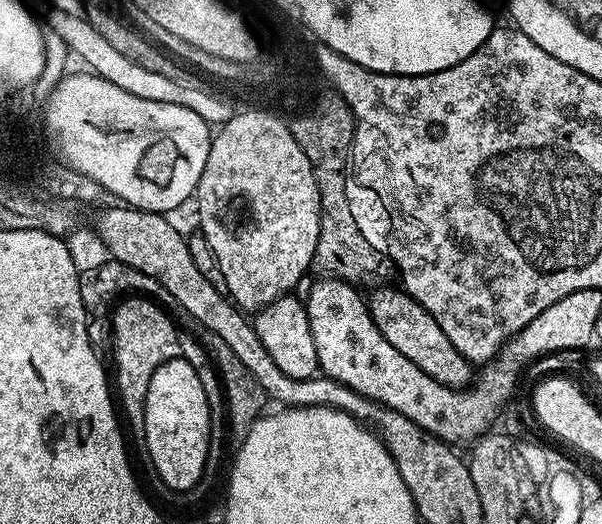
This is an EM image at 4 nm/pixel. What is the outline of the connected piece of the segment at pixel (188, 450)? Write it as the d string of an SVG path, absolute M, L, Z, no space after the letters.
M183 356L161 363L149 379L149 395L145 395L146 456L151 456L155 473L171 489L186 494L202 478L209 455L210 439L209 399L197 371Z

